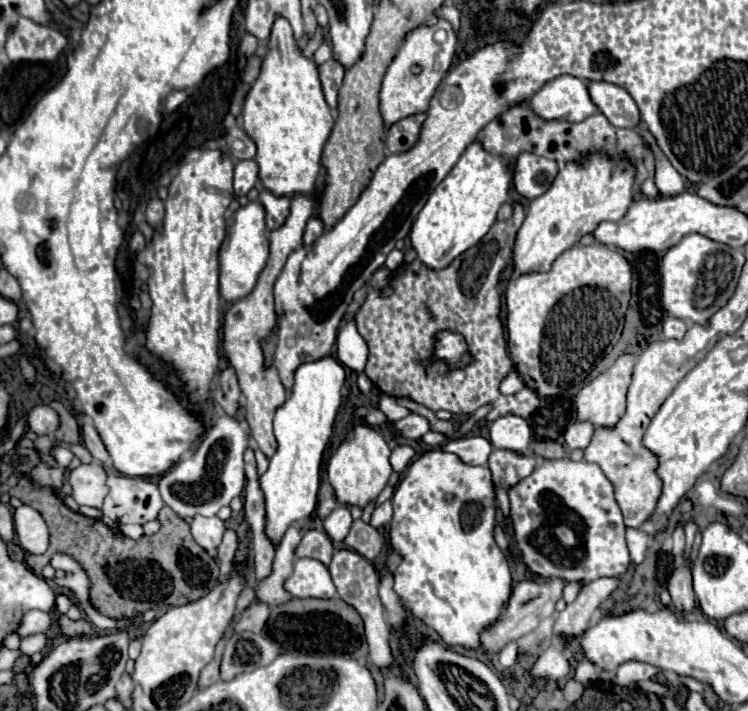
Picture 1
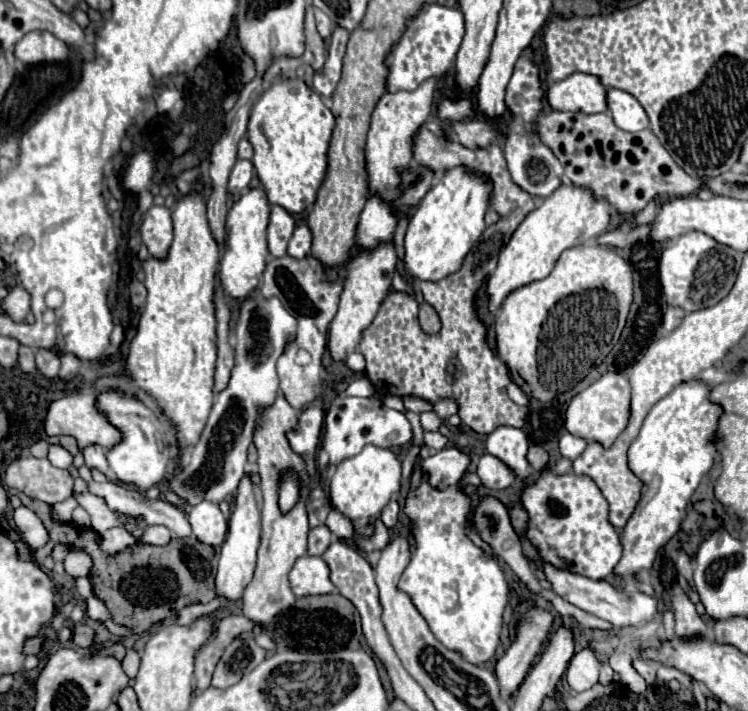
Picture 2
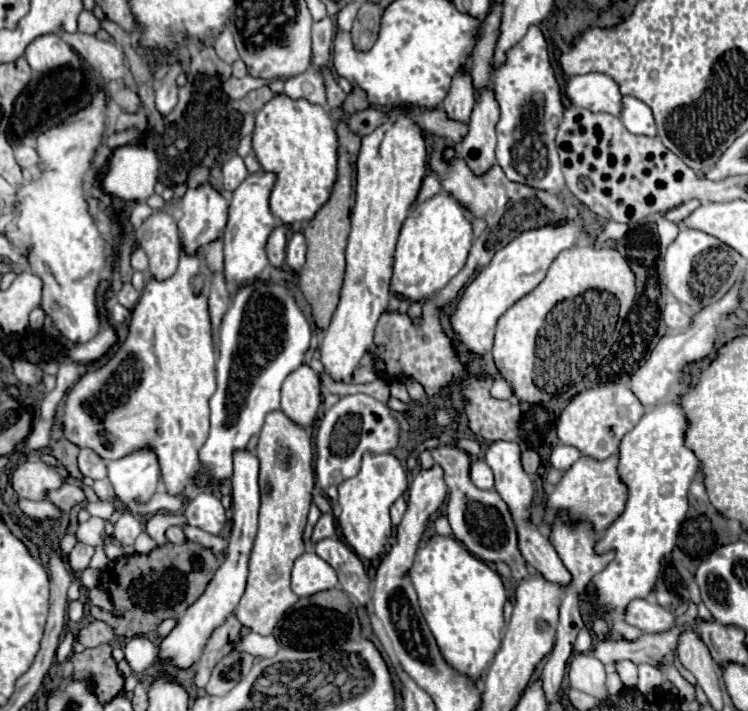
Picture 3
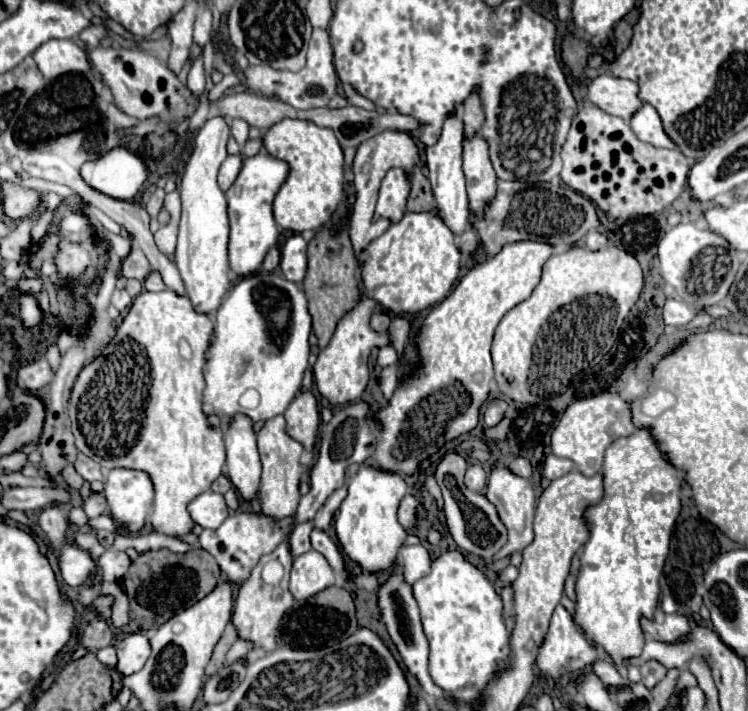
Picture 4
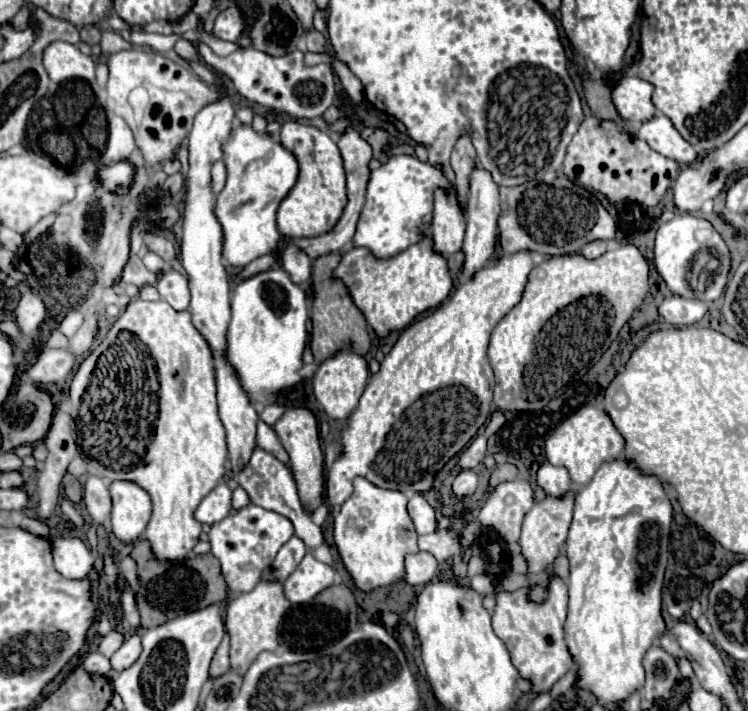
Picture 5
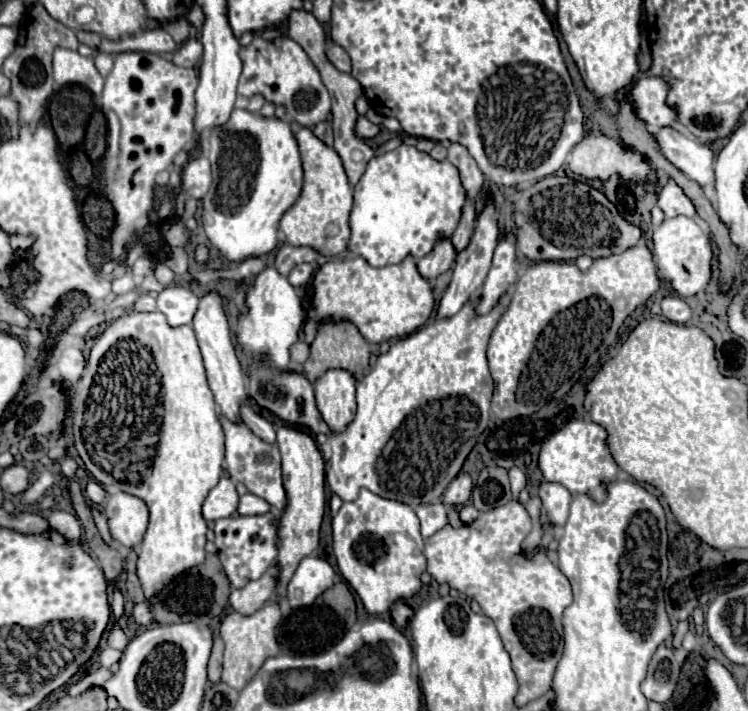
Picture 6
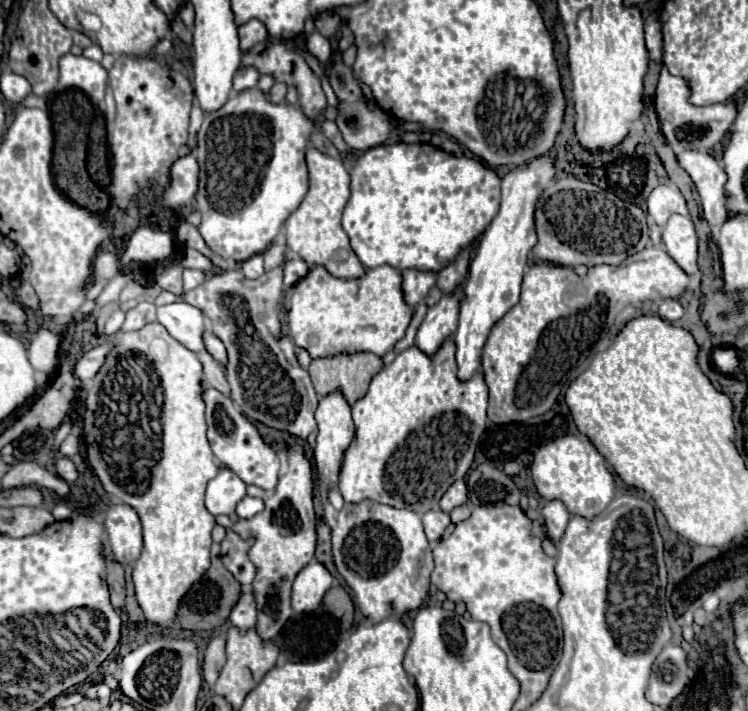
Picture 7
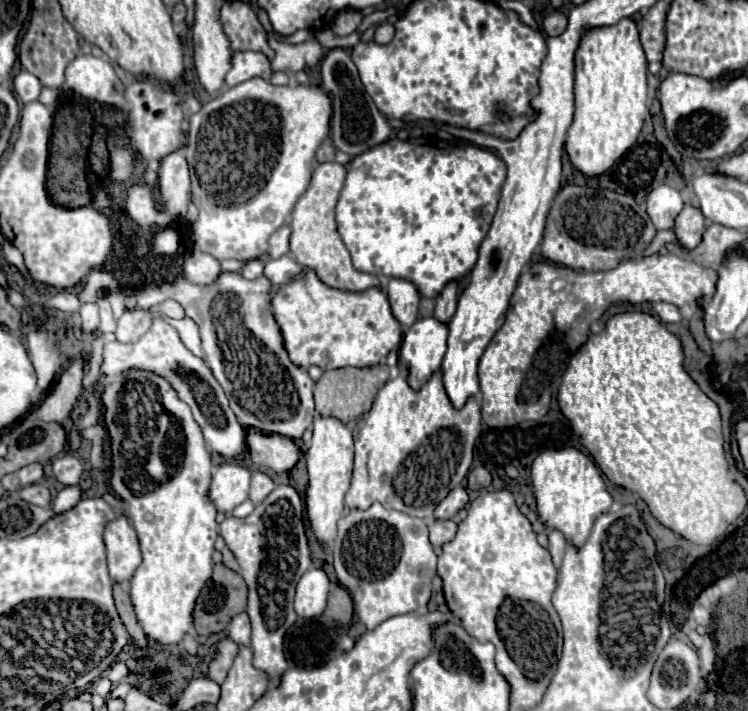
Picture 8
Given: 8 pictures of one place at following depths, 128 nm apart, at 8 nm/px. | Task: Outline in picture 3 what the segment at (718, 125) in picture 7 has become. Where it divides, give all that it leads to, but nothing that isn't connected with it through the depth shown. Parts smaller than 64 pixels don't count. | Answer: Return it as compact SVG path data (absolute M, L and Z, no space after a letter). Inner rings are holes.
M606 74L572 76L564 88L572 106L588 108L590 112L608 112L618 116L622 108L622 94L616 82Z

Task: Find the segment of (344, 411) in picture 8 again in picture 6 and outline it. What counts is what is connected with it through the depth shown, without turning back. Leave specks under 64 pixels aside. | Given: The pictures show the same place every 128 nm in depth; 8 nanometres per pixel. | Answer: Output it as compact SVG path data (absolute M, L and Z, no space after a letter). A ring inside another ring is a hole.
M350 320L322 322L316 340L310 344L310 358L304 362L304 372L308 374L310 382L314 382L320 374L324 374L330 368L344 368L352 372L356 380L360 380L368 370L368 356L370 356L370 344L364 340L364 336L360 336L358 328Z

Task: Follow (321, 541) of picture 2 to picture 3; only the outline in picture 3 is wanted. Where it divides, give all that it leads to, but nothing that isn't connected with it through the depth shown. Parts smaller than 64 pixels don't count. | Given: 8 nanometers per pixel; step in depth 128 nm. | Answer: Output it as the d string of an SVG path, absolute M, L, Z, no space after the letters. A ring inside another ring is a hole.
M322 514L322 518L316 522L314 526L314 532L312 532L312 544L316 544L318 540L324 540L324 538L330 538L336 534L336 522L334 522L334 516L332 514Z

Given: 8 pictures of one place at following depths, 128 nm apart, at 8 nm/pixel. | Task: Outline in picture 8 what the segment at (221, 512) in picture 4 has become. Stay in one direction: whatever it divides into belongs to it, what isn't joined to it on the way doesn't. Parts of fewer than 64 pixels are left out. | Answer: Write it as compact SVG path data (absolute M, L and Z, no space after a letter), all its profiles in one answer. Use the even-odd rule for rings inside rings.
M224 462L218 466L208 488L208 498L212 500L218 512L230 514L238 504L248 500L250 476L250 470L238 464Z

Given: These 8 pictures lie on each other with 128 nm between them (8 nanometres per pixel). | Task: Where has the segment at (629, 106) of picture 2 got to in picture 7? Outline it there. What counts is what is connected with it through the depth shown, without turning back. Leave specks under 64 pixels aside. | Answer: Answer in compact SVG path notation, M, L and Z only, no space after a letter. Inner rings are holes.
M684 150L684 152L678 152L676 158L680 166L690 174L692 182L696 184L700 192L704 218L710 222L710 226L720 226L726 218L726 210L724 210L726 174L724 170L718 166L714 156L708 152Z

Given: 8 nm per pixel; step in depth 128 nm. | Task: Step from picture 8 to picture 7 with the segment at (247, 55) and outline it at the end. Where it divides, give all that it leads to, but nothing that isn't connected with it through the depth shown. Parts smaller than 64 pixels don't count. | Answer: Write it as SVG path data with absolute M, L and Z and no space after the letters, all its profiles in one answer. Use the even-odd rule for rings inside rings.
M254 68L238 70L238 74L234 76L234 92L242 92L242 90L248 90L248 88L254 88L258 78L260 78L260 74Z

